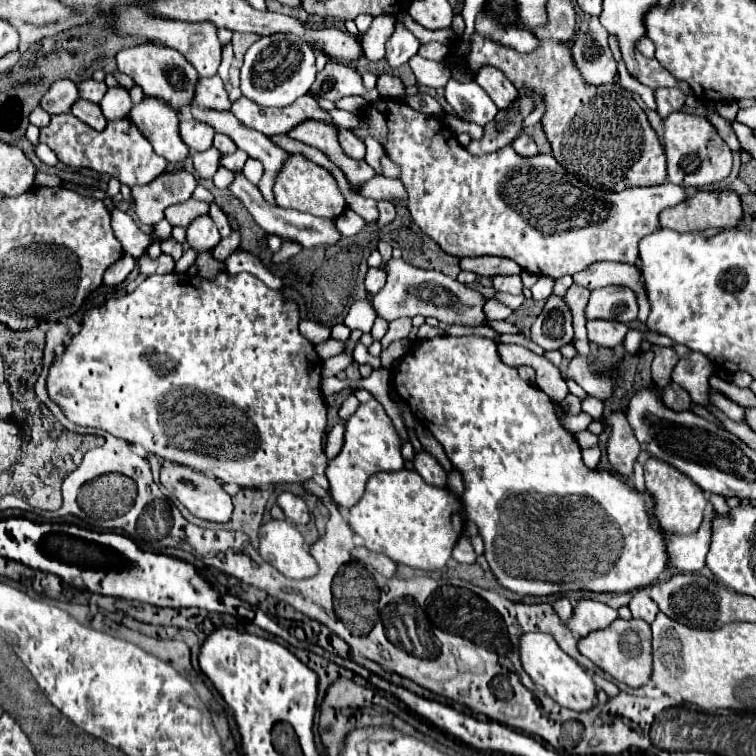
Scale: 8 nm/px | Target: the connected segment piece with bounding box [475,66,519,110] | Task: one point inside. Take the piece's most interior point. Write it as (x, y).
(501, 91)

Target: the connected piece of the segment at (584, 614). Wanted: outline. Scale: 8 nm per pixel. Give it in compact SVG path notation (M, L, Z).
M581 598L577 602L571 618L565 622L565 626L575 628L579 638L583 638L593 630L607 628L615 618L617 618L615 608L611 608L611 606L603 604L603 602L591 600L591 598Z

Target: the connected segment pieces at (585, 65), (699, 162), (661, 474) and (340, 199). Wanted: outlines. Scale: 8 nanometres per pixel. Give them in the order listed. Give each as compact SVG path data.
M593 16L589 24L597 24L597 28L593 28L591 36L577 40L577 44L571 50L573 62L587 84L613 82L617 66L607 46L607 30L603 30L597 16Z
M681 110L671 112L663 120L663 128L665 128L665 156L667 156L669 182L679 186L705 186L729 176L733 154L705 116L687 114Z
M649 458L649 462L645 464L645 484L655 504L655 518L659 520L663 530L671 534L695 534L699 530L707 500L703 496L703 490L699 490L699 486L693 486L693 482L685 474L671 470L671 466L667 466L665 462L655 462L655 458Z
M289 154L285 158L285 162L273 182L273 196L281 208L299 210L299 212L305 212L305 214L311 214L317 218L327 218L327 220L339 218L347 206L345 196L341 194L335 176L327 168L305 158L303 154Z

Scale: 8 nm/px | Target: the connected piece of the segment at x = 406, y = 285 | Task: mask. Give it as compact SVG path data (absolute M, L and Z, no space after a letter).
M391 258L385 262L387 272L387 284L381 292L375 294L375 310L379 316L383 316L387 322L401 318L401 316L433 316L441 324L463 324L463 326L479 326L487 318L483 314L485 298L467 288L465 284L453 280L451 276L445 276L443 272L433 270L421 270L411 264L407 264L403 258Z

